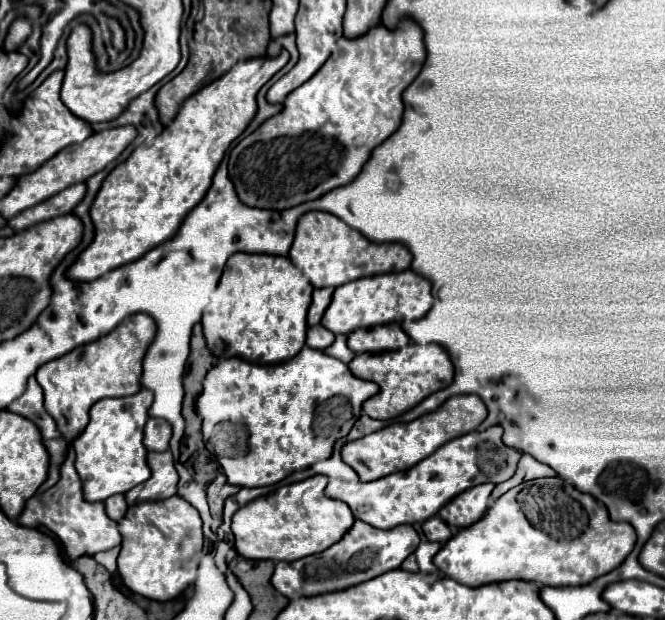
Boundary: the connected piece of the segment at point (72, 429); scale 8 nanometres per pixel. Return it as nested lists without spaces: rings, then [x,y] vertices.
[[[149,314],[127,316],[113,332],[95,342],[77,346],[65,356],[47,362],[35,374],[45,394],[45,408],[55,418],[61,436],[73,442],[89,422],[89,408],[107,396],[131,396],[141,390],[143,358],[157,334],[157,324]]]

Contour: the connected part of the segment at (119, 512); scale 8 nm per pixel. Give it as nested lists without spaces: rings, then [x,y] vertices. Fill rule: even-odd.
[[[115,494],[113,498],[107,498],[105,500],[105,508],[107,508],[107,514],[109,518],[113,520],[121,520],[127,512],[127,500],[125,500],[125,494]]]

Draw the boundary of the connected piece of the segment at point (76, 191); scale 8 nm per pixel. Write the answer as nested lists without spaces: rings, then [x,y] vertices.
[[[83,182],[77,186],[69,186],[69,190],[63,190],[61,194],[57,194],[57,198],[49,198],[49,202],[41,202],[41,206],[33,206],[33,210],[25,210],[25,214],[11,218],[9,228],[19,232],[19,230],[27,230],[39,222],[69,214],[85,198],[85,194],[87,194],[87,186]]]

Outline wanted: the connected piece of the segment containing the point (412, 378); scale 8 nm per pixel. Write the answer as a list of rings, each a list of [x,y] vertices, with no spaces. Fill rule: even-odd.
[[[407,344],[389,352],[363,352],[349,362],[349,370],[363,380],[379,384],[379,392],[363,402],[363,412],[377,420],[389,420],[413,408],[429,394],[445,388],[453,380],[453,364],[449,354],[439,344]]]

